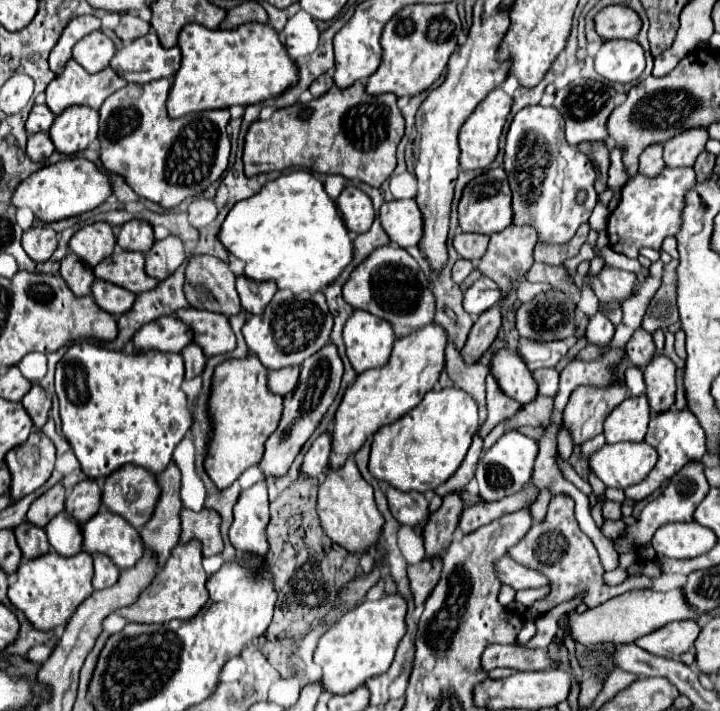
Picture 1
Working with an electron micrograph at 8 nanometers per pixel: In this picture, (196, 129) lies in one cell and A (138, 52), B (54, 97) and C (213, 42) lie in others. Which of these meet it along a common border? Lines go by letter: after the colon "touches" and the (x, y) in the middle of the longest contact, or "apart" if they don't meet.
A: touches (150, 81)
B: touches (111, 94)
C: touches (188, 113)

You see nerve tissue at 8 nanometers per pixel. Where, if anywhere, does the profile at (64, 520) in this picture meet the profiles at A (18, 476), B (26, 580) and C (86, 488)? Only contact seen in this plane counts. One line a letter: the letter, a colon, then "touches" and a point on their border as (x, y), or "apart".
A: apart
B: touches (65, 555)
C: touches (72, 517)

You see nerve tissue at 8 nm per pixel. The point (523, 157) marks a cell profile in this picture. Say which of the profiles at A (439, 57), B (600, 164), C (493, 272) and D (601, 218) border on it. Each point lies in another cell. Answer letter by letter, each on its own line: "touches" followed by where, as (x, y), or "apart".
A: apart
B: touches (593, 167)
C: touches (531, 225)
D: touches (593, 208)

